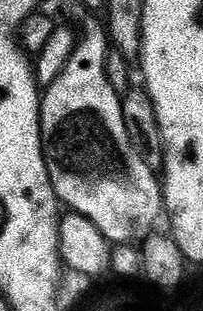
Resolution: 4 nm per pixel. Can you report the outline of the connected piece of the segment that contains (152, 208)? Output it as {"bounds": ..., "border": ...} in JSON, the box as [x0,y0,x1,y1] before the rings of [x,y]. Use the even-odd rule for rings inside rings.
{"bounds":[40,37,165,243],"border":[[[88,37],[79,42],[70,55],[66,67],[54,79],[52,85],[43,90],[40,102],[40,134],[44,144],[44,158],[56,196],[73,213],[88,217],[98,231],[112,243],[132,243],[143,238],[159,217],[165,212],[162,181],[159,176],[136,153],[126,135],[126,123],[122,119],[122,97],[115,93],[107,81],[104,64],[110,45],[107,40],[99,41]]]}

